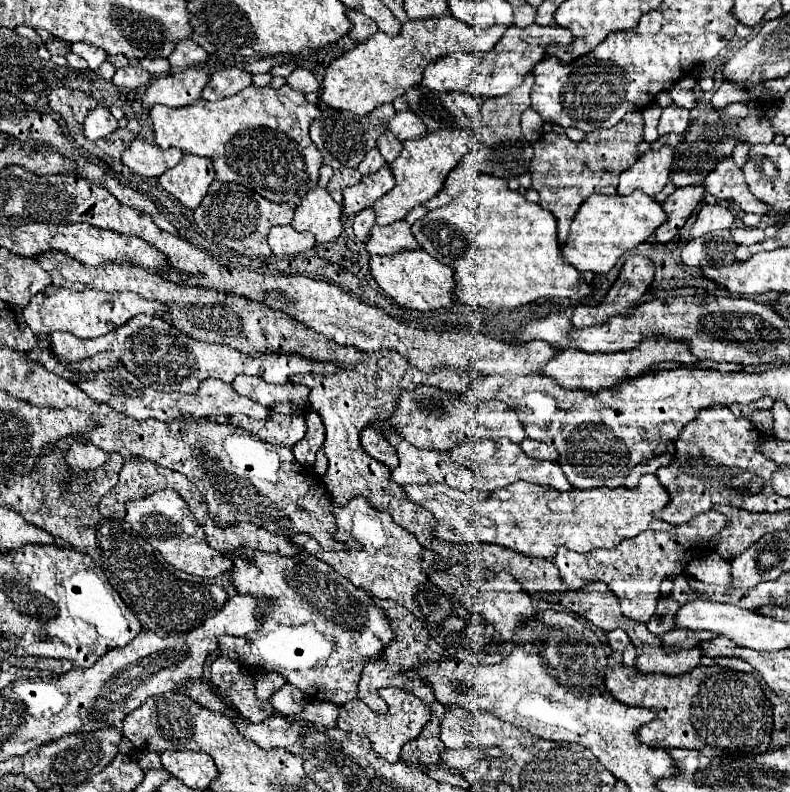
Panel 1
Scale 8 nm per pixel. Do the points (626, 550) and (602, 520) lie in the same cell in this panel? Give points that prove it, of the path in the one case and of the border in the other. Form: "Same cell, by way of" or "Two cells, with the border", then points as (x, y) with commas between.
Two cells, with the border (578, 553), (588, 553), (595, 549), (612, 549), (617, 543), (620, 543), (620, 540), (636, 537), (643, 531), (660, 530)

